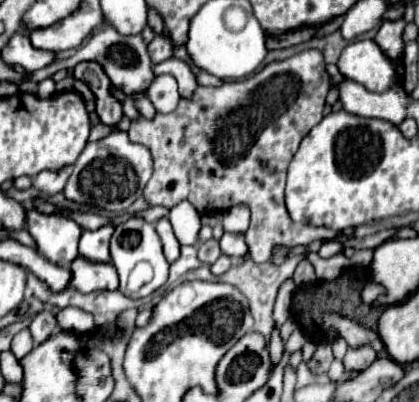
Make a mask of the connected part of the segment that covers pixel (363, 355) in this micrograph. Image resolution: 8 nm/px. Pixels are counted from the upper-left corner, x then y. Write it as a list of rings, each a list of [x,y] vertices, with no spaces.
[[[371,345],[359,348],[349,348],[344,359],[343,365],[347,372],[362,372],[377,359],[377,353]]]

